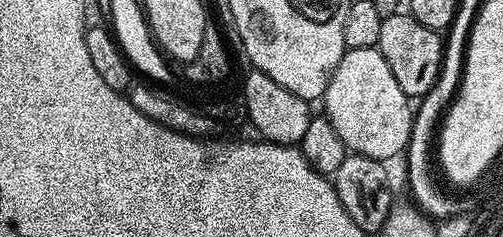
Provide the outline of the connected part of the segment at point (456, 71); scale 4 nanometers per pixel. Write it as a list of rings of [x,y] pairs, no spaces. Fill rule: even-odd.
[[[455,17],[448,29],[445,38],[442,70],[439,71],[437,82],[418,101],[412,117],[410,142],[407,145],[407,151],[405,153],[409,188],[413,196],[411,197],[412,203],[416,208],[419,208],[423,213],[435,220],[442,217],[443,212],[441,212],[441,206],[446,204],[447,198],[435,186],[431,178],[431,172],[429,170],[429,148],[431,146],[432,149],[435,133],[441,117],[444,115],[448,106],[454,101],[458,93],[458,87],[462,81],[462,71],[465,67],[466,43],[470,37],[471,25],[473,24],[470,20],[467,20],[467,23],[463,24],[463,28],[459,28],[459,19]]]

